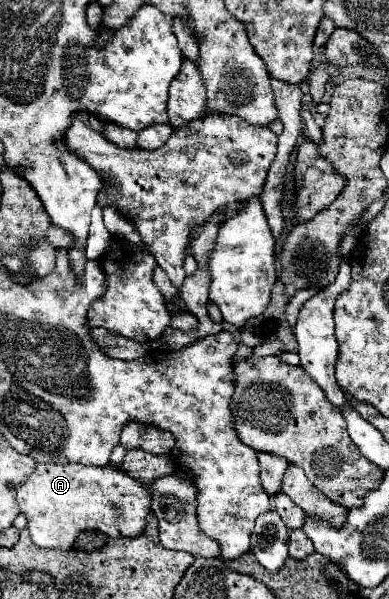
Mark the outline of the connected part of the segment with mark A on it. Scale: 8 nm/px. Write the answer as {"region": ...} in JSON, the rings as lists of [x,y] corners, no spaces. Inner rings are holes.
{"region":[[[38,464],[30,478],[18,488],[20,512],[28,518],[28,530],[34,544],[42,548],[72,548],[74,538],[84,530],[98,530],[110,538],[136,538],[144,532],[152,504],[152,490],[148,484],[136,482],[126,472],[104,466],[82,466],[82,464]]]}

